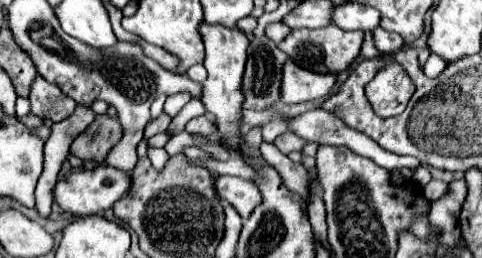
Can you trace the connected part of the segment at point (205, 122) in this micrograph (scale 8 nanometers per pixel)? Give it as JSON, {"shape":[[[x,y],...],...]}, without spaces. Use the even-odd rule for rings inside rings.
{"shape":[[[196,117],[196,119],[190,119],[186,123],[186,131],[188,133],[198,133],[198,135],[209,135],[216,132],[216,125],[208,119],[208,117]]]}

